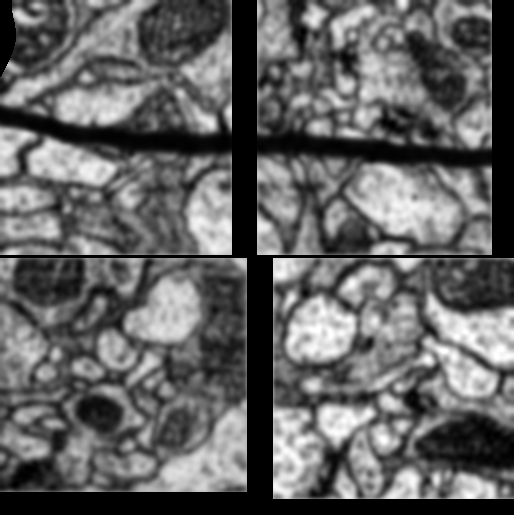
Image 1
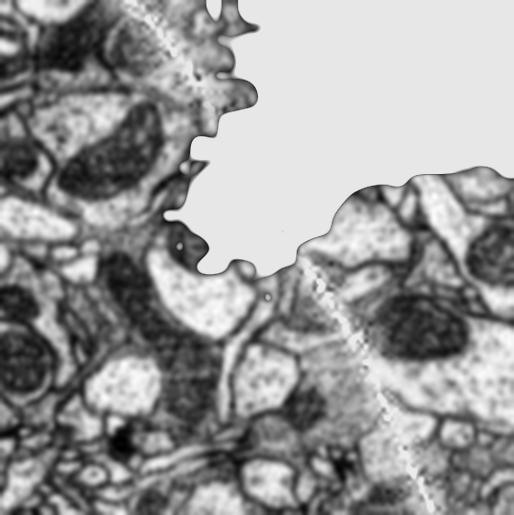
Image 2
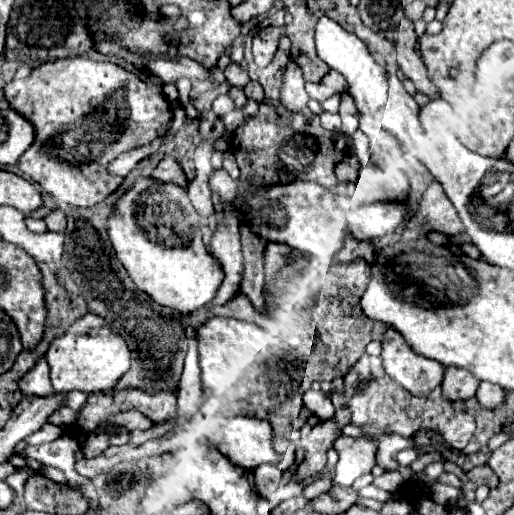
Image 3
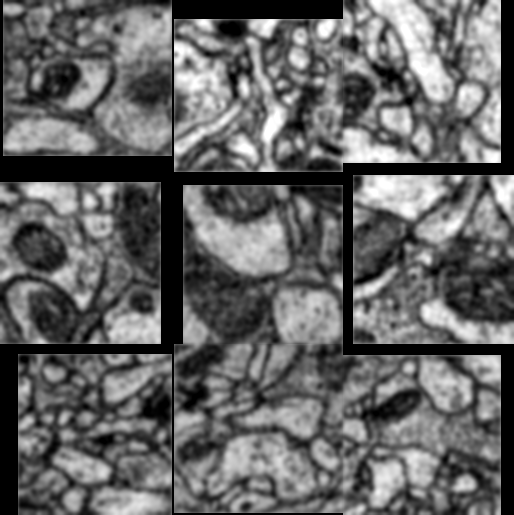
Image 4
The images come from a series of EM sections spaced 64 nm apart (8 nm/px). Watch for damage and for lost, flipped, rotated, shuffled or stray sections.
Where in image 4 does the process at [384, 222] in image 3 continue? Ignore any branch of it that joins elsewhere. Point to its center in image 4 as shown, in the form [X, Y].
[442, 225]

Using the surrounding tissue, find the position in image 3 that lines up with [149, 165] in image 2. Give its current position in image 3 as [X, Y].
[121, 141]

